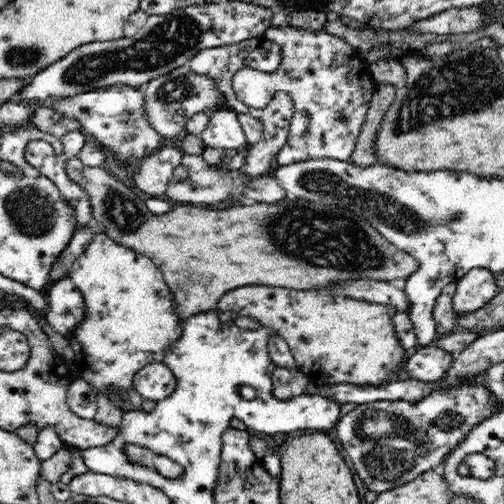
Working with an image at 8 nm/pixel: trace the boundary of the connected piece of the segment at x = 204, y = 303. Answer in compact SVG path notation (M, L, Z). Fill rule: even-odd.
M104 167L83 168L83 188L88 195L92 218L98 232L108 235L114 242L131 248L134 252L149 257L160 269L168 289L174 295L176 315L184 321L195 314L218 310L218 300L233 288L247 284L286 287L296 290L318 290L346 280L369 278L390 281L393 278L406 280L416 271L417 261L407 252L402 252L384 238L363 218L354 216L349 209L329 207L320 202L308 202L301 198L287 197L276 204L258 202L251 206L228 205L228 210L204 210L196 206L174 206L162 216L155 216L144 204L144 200L112 177ZM272 224L272 238L266 236L266 226Z

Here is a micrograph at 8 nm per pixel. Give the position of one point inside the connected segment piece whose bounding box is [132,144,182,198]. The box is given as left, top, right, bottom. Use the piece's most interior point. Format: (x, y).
(151, 177)

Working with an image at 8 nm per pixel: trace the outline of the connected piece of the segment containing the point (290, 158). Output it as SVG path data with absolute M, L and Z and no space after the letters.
M270 27L263 32L263 37L275 42L280 47L280 64L271 73L265 73L244 67L237 70L231 80L232 88L240 102L250 108L264 108L276 91L290 95L294 105L292 122L286 142L277 152L275 161L278 166L294 164L302 160L330 157L334 160L350 161L356 141L365 122L369 101L375 91L376 82L371 73L371 63L358 49L350 46L342 37L331 35L323 30L296 30L286 27Z

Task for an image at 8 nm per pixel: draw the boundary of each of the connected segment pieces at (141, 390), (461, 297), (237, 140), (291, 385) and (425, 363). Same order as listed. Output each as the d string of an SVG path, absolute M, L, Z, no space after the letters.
M156 362L141 368L133 378L133 388L146 400L158 402L176 390L176 377L164 363Z
M473 268L456 282L452 300L454 317L481 309L498 294L494 273L488 269Z
M231 108L212 111L208 121L208 127L200 134L206 147L232 150L249 147L238 114Z
M276 365L272 373L272 382L275 398L286 401L305 395L309 377L300 369L283 368Z
M428 345L411 351L404 365L409 378L432 382L445 376L446 370L452 367L454 356L442 348Z

